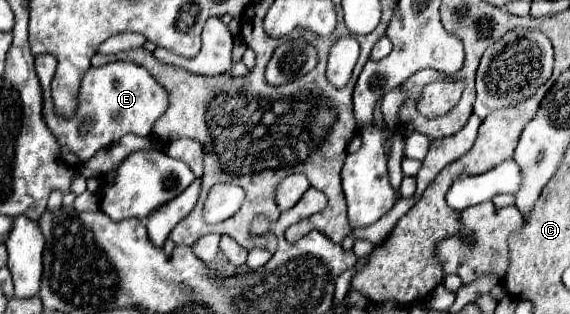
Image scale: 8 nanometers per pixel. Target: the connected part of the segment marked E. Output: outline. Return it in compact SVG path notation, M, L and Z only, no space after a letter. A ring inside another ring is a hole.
M49 53L35 57L35 71L41 81L43 92L43 117L47 127L53 131L61 145L61 157L67 165L79 167L79 163L85 163L89 157L93 157L99 149L119 141L119 137L133 133L139 137L147 137L151 133L153 123L165 113L167 109L167 91L161 89L161 85L151 77L151 73L135 63L123 63L115 61L103 67L89 67L83 75L79 88L77 110L73 119L61 119L54 113L53 97L51 97L51 81L57 69L57 59ZM83 117L93 119L93 127L87 135L79 135L79 125Z

